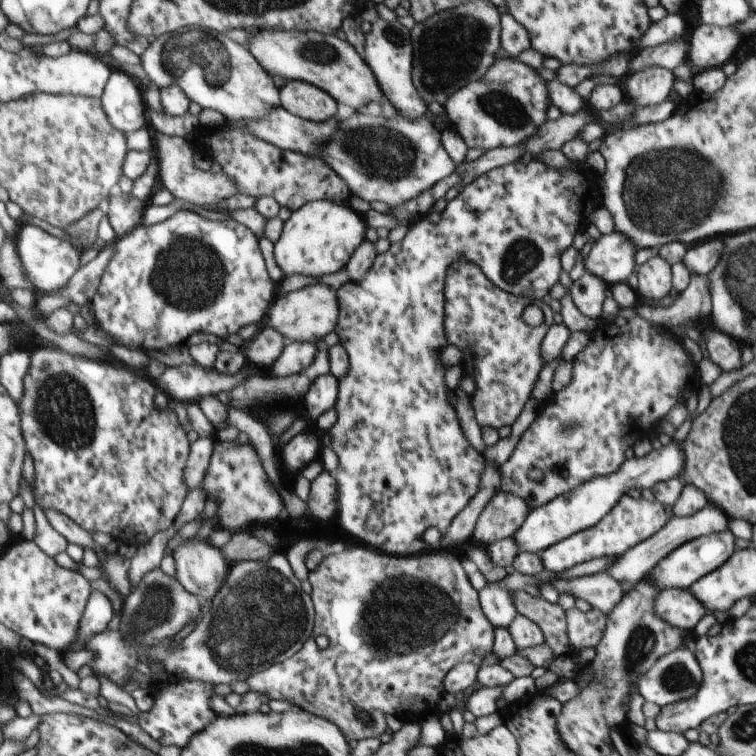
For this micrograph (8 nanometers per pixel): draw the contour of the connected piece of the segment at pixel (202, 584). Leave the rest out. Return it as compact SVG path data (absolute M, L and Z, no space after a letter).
M193 538L182 544L180 548L174 549L171 555L176 563L176 578L183 584L183 587L198 598L212 601L220 587L225 583L230 565L222 556L221 549L210 545L207 541L197 542Z

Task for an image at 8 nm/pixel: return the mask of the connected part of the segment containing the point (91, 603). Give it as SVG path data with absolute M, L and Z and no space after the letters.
M94 589L93 596L88 601L88 606L85 607L85 614L82 615L81 618L81 627L78 631L79 637L75 643L70 646L70 648L68 648L66 651L62 651L62 653L67 653L68 651L78 651L82 648L85 648L92 635L96 635L107 629L107 626L110 624L110 620L112 620L114 615L116 615L116 613L114 609L112 609L112 602L102 592Z

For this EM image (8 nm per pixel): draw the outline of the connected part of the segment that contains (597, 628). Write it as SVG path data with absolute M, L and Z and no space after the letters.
M574 607L565 611L565 615L567 616L567 635L572 649L596 648L608 622L607 614L598 609L582 612Z

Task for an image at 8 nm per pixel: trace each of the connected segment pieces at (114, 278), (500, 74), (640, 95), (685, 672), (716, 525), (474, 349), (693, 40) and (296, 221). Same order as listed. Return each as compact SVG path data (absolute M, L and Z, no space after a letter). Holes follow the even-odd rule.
M178 211L164 222L149 227L143 226L138 232L133 232L120 240L115 240L113 248L113 257L104 269L97 293L92 297L90 305L95 315L96 324L111 337L112 342L126 346L131 350L142 350L144 352L147 352L147 350L166 350L184 344L189 336L198 334L198 332L208 332L208 334L214 334L218 338L237 335L240 328L265 320L270 306L276 299L278 285L268 274L265 258L259 247L259 239L252 230L234 219L217 222L204 218L193 211Z
M496 58L494 64L481 79L470 81L466 86L453 92L443 108L449 126L452 126L463 138L467 148L484 148L489 151L498 146L516 146L524 143L547 121L546 112L550 105L551 100L545 80L535 69L512 58Z
M646 67L638 72L627 74L622 81L624 94L635 105L654 106L669 98L675 85L675 76L671 70L660 67Z
M684 648L660 657L647 673L643 673L637 687L646 701L655 702L663 707L692 697L699 691L702 679L703 672L694 650Z
M708 504L702 510L689 517L671 518L660 530L653 534L644 542L634 545L624 554L619 556L619 560L608 570L610 576L614 577L615 581L628 582L630 585L635 585L640 582L647 573L649 573L660 560L668 556L675 548L696 540L701 536L708 536L714 533L724 532L729 530L729 518L718 507Z
M462 257L454 261L445 276L445 314L446 336L448 342L458 346L464 352L462 365L466 375L476 379L478 390L470 397L475 419L481 428L492 427L498 430L502 426L512 426L526 402L532 397L532 389L538 378L539 372L545 365L541 357L541 344L545 339L548 329L554 324L556 314L551 311L547 299L530 299L519 297L498 288L482 272L475 263ZM536 304L544 314L543 322L536 326L526 324L522 319L522 312L526 306Z
M702 23L696 29L690 31L688 35L687 64L693 69L694 73L702 69L722 67L729 62L730 56L734 54L738 44L740 44L740 40L743 39L740 38L736 25L721 27Z
M320 199L302 205L299 209L292 212L292 215L284 223L282 234L275 242L273 253L285 276L304 275L319 279L326 275L344 269L348 264L352 253L366 239L368 226L361 213L356 212L349 204L339 205L334 201Z

